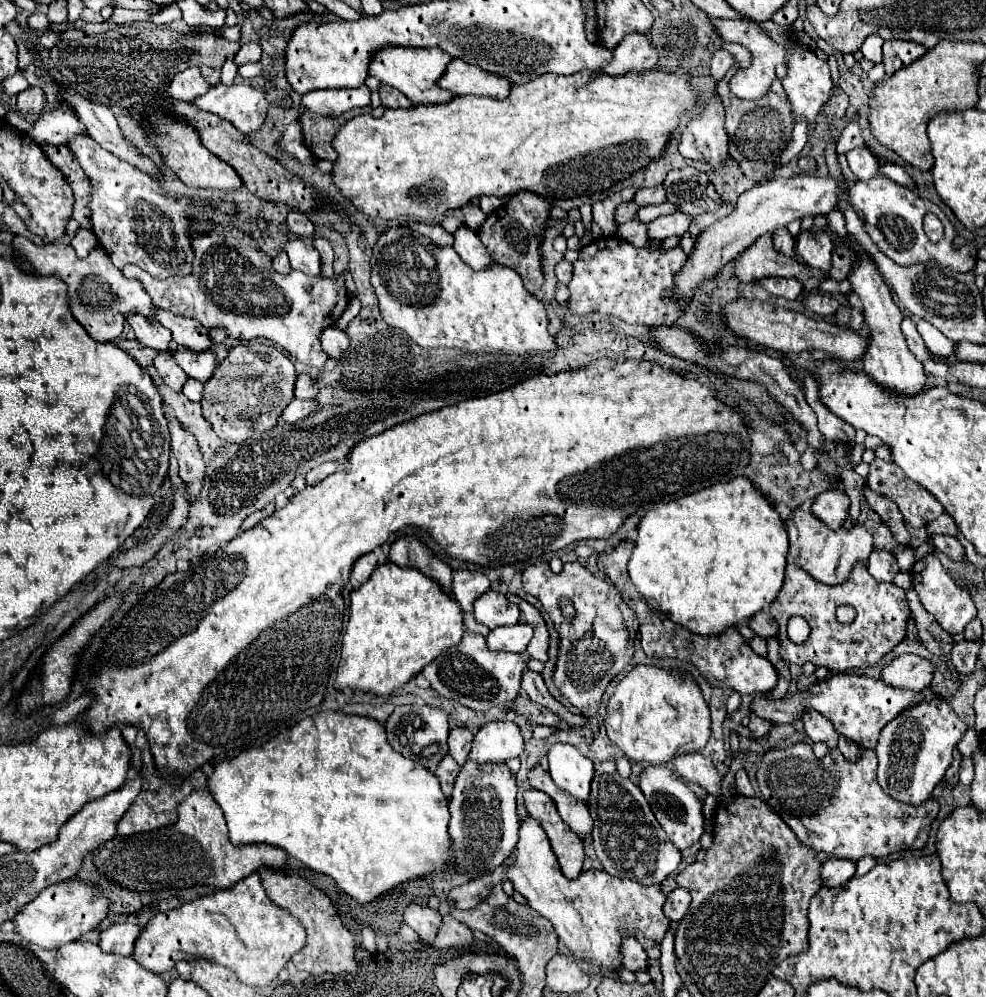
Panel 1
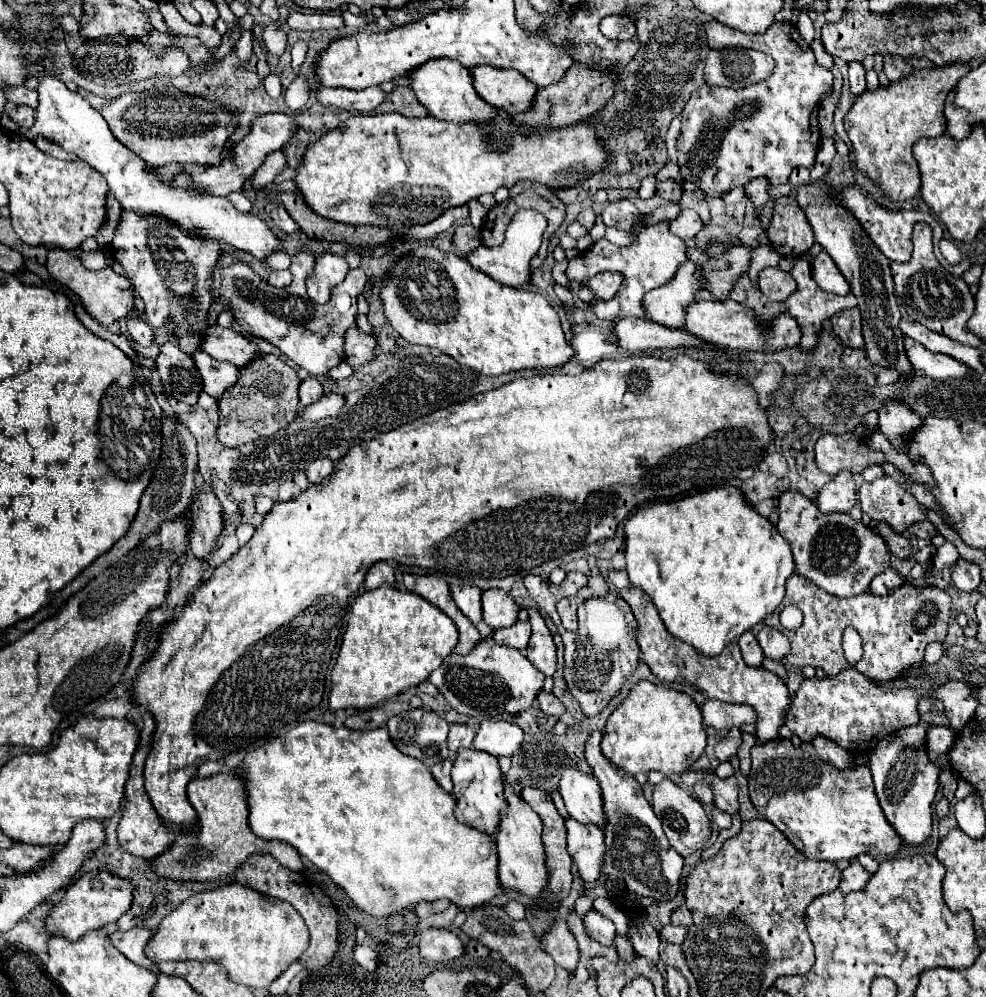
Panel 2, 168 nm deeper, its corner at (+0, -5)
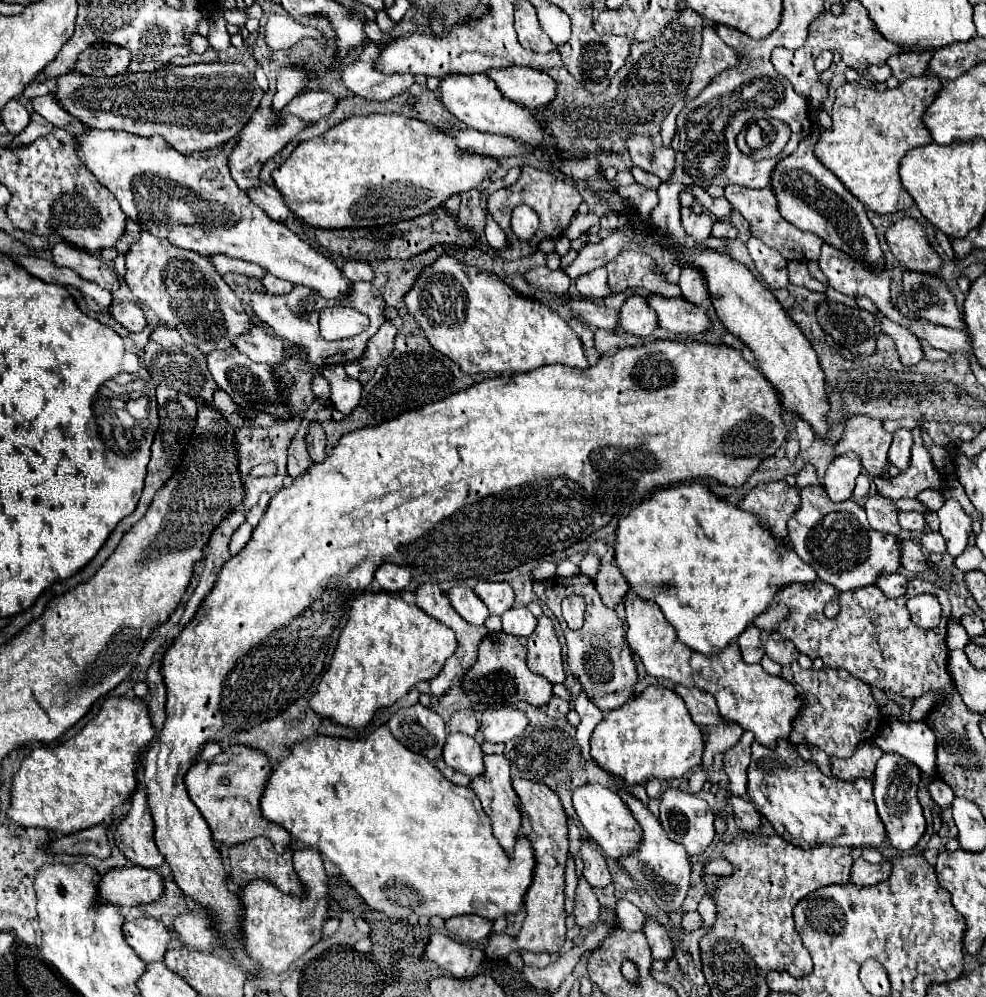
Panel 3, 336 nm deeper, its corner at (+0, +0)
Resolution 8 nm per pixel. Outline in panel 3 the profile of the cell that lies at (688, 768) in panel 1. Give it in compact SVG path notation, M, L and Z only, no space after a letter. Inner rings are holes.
M727 795L727 801L733 805L733 817L735 817L735 823L741 831L749 831L749 833L759 831L763 819L751 801L741 799L741 797L733 797L733 795Z

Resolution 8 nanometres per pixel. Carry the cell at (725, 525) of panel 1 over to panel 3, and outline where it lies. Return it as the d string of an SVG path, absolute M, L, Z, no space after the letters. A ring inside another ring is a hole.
M699 483L659 489L651 499L637 505L619 521L613 551L615 563L629 587L643 601L657 603L675 627L677 637L703 655L717 655L735 641L747 625L771 605L783 583L815 583L819 579L815 569L799 559L793 549L785 551L785 547L779 547L755 515L725 503Z

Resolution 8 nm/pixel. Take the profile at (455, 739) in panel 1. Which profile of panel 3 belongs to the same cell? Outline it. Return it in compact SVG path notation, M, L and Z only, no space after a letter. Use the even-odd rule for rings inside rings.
M473 709L455 711L449 725L447 725L447 731L451 731L451 733L461 731L461 733L467 733L467 735L475 735L479 731L479 721L475 717L475 711Z

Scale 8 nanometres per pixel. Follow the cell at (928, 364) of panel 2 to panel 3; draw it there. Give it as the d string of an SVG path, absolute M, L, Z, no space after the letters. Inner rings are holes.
M877 313L875 319L877 319L877 325L881 327L881 331L887 333L889 337L893 337L893 341L897 345L899 359L901 359L901 363L905 367L917 365L923 359L923 351L921 351L919 339L915 339L915 335L911 335L911 331L907 331L905 327L899 327L899 323L893 323L891 319L887 319L881 313Z

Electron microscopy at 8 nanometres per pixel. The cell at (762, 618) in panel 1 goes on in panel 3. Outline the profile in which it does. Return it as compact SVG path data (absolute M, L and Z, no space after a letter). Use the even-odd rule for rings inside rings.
M771 633L767 639L765 639L765 653L777 661L779 665L791 665L797 657L799 657L799 651L795 651L795 645L785 639L781 633Z

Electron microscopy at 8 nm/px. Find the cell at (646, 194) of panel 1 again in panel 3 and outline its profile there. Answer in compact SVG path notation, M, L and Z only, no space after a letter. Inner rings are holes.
M707 25L703 29L703 43L701 43L701 53L699 59L693 67L693 83L687 89L687 101L695 99L699 95L699 91L703 91L703 87L707 87L707 83L721 73L727 67L733 67L739 63L737 53L733 53L731 47L727 47L719 35L715 35L715 27Z

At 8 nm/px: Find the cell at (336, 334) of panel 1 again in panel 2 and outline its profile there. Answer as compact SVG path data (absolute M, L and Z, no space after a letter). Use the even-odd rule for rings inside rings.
M349 328L347 336L345 336L345 362L351 368L359 368L365 362L369 362L373 358L373 350L375 350L377 342L371 334L361 332L359 328Z

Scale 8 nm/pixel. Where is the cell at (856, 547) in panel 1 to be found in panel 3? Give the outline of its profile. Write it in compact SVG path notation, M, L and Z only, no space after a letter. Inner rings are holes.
M819 483L801 489L801 509L789 521L789 539L793 551L819 573L819 579L839 591L873 585L879 575L895 573L901 565L897 537L871 529L859 503L851 499L835 503Z

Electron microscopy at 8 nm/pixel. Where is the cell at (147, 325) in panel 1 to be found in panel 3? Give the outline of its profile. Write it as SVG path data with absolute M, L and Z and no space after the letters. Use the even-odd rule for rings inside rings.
M129 301L113 303L113 305L107 307L107 313L131 333L139 333L147 325L145 315L143 315L143 311L137 303L129 303Z

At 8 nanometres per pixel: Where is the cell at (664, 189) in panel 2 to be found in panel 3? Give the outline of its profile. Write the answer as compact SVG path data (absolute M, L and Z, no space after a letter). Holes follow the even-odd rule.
M631 167L629 171L631 171L633 179L635 179L639 185L645 185L645 187L657 189L657 187L659 187L659 183L661 183L661 179L659 179L659 177L655 177L653 173L647 173L647 171L639 169L639 167Z

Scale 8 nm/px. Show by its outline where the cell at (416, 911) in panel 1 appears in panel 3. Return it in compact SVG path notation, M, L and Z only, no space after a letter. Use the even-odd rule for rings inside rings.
M435 931L425 947L425 957L455 977L473 977L485 959L485 951L459 943L443 931Z

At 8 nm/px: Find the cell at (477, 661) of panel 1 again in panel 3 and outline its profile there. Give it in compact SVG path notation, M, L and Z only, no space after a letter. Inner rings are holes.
M503 631L489 633L481 645L479 645L479 659L477 663L465 673L461 679L461 689L467 693L471 703L479 703L485 707L505 707L515 701L527 701L535 707L543 707L553 697L551 683L547 679L531 673L525 665L527 647L513 635L507 635Z

